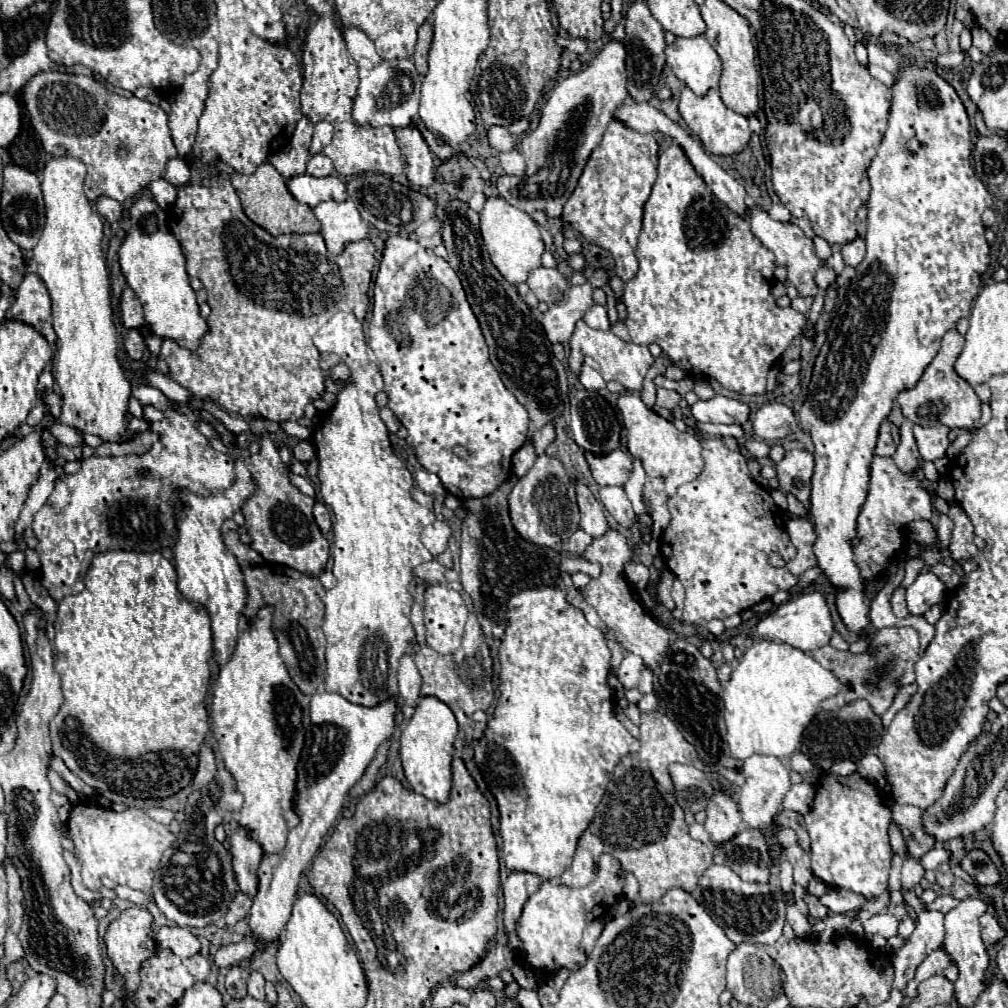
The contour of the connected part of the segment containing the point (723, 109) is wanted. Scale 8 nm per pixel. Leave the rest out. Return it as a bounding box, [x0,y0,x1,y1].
[679,87,751,155]

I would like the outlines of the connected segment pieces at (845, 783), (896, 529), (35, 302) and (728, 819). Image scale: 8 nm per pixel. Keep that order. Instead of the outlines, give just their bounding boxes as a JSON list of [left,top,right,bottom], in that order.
[[805,771,893,897],[854,455,933,581],[5,273,55,345],[705,789,743,843]]

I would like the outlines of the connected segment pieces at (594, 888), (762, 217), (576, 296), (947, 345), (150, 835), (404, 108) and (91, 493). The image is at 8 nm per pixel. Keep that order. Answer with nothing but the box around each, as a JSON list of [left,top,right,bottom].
[[515,853,625,981],[745,207,821,297],[541,281,593,343],[897,329,981,429],[67,801,177,891],[353,59,421,129],[33,403,235,603]]

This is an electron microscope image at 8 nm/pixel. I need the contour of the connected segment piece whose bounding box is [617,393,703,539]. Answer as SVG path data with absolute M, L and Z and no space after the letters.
M621 393L617 407L623 415L623 425L625 425L625 445L627 451L643 463L643 469L647 473L647 481L643 487L643 499L651 507L651 517L653 517L653 531L651 537L659 539L661 533L667 529L671 521L671 513L667 507L669 497L673 497L675 489L687 481L693 481L701 469L703 469L703 457L701 457L701 443L695 435L691 433L679 433L675 425L649 407L639 399L637 393Z

